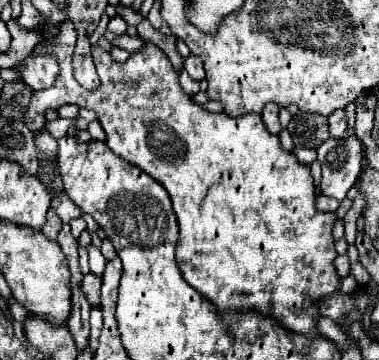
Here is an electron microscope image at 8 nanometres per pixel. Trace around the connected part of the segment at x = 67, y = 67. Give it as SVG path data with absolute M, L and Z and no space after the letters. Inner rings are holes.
M65 19L63 23L59 25L59 35L51 41L43 41L35 47L35 53L53 53L57 59L59 59L59 65L61 65L61 75L57 77L55 85L45 89L45 91L35 91L33 99L31 99L31 105L25 113L25 123L27 127L35 133L39 131L43 125L45 125L45 111L47 109L59 109L61 105L67 105L67 103L75 103L79 107L87 107L87 109L93 109L97 113L97 119L101 123L101 127L105 129L107 133L107 145L109 149L123 157L125 161L137 165L139 169L143 169L145 173L149 173L155 181L159 181L169 197L171 197L171 203L173 203L173 211L177 215L177 221L179 221L179 243L177 243L177 251L175 251L175 259L177 259L177 265L183 273L183 279L193 287L197 289L207 301L211 301L219 311L255 311L263 317L271 317L275 319L277 323L283 323L291 333L299 333L299 335L311 335L311 337L319 337L319 331L317 331L317 323L321 319L321 313L319 313L319 307L321 307L321 299L323 297L329 297L333 293L339 291L339 283L341 283L341 277L333 265L335 257L337 257L337 251L335 251L335 245L333 245L333 225L337 223L337 215L335 213L319 213L317 207L315 207L315 185L313 185L313 177L309 173L309 167L301 165L293 153L285 151L279 143L279 137L277 135L269 135L269 131L265 129L265 123L261 119L259 113L249 113L249 115L241 115L241 117L229 117L225 113L209 113L205 111L201 105L195 105L191 101L191 97L187 93L183 93L181 85L179 85L179 73L171 67L171 61L169 57L165 55L163 49L159 49L157 45L153 45L151 41L145 41L143 49L139 49L137 53L131 53L129 59L125 63L115 63L107 51L103 51L101 47L93 47L93 61L97 65L97 73L99 73L99 79L101 79L101 85L95 89L95 91L89 91L85 87L81 87L75 77L73 77L73 67L71 67L71 57L73 57L73 47L76 44L76 31L73 29L73 23L71 19Z

